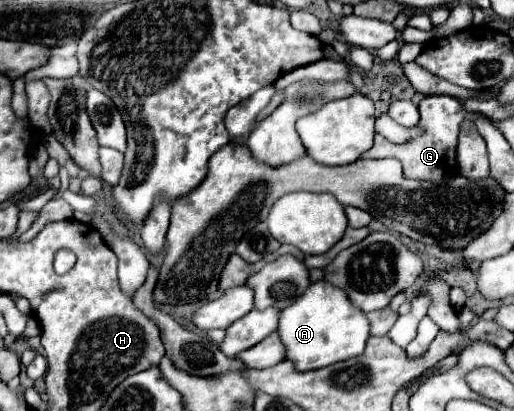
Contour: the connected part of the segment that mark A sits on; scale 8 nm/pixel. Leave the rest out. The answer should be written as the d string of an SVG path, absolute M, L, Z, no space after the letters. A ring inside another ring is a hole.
M317 281L311 283L295 303L281 311L279 337L285 347L285 359L299 371L311 371L361 355L369 339L369 321L363 311L351 305L341 289L327 281Z

